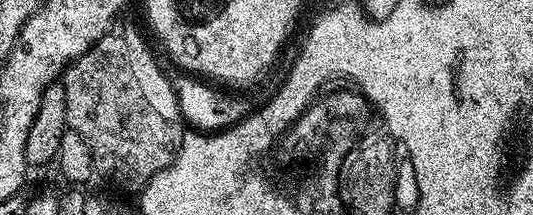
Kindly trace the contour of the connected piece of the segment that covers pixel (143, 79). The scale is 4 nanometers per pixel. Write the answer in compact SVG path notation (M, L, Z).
M118 21L100 41L96 41L61 76L66 102L66 126L80 133L92 149L94 170L99 176L107 175L126 191L141 192L148 180L160 173L178 156L184 134L184 120L177 98L169 85L167 74L157 68L155 52L146 48L142 35L130 23Z

